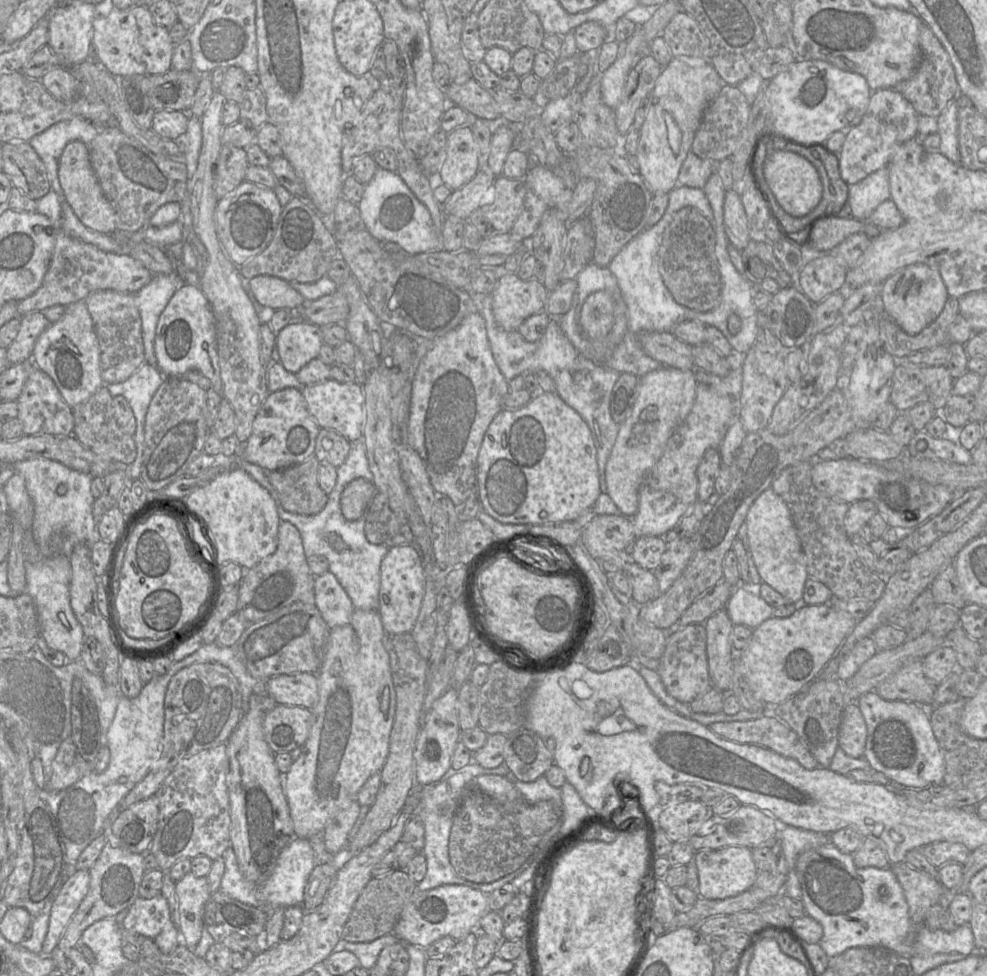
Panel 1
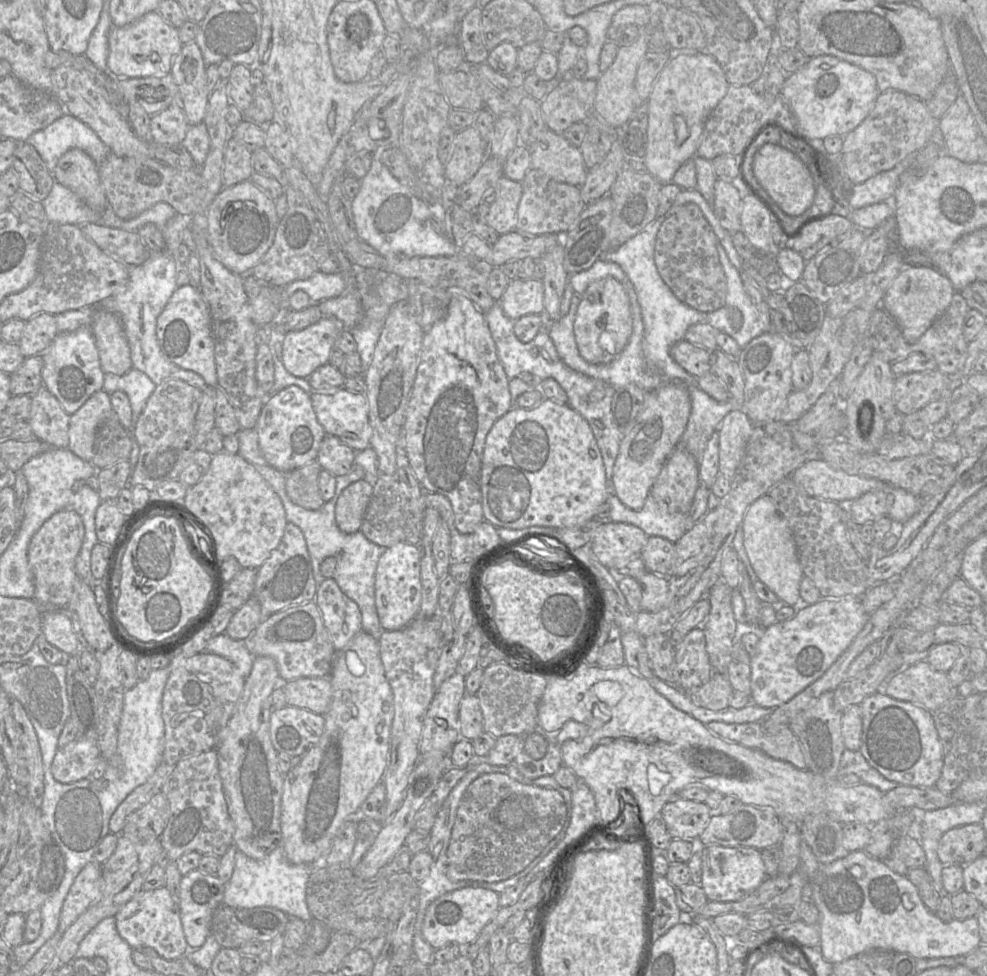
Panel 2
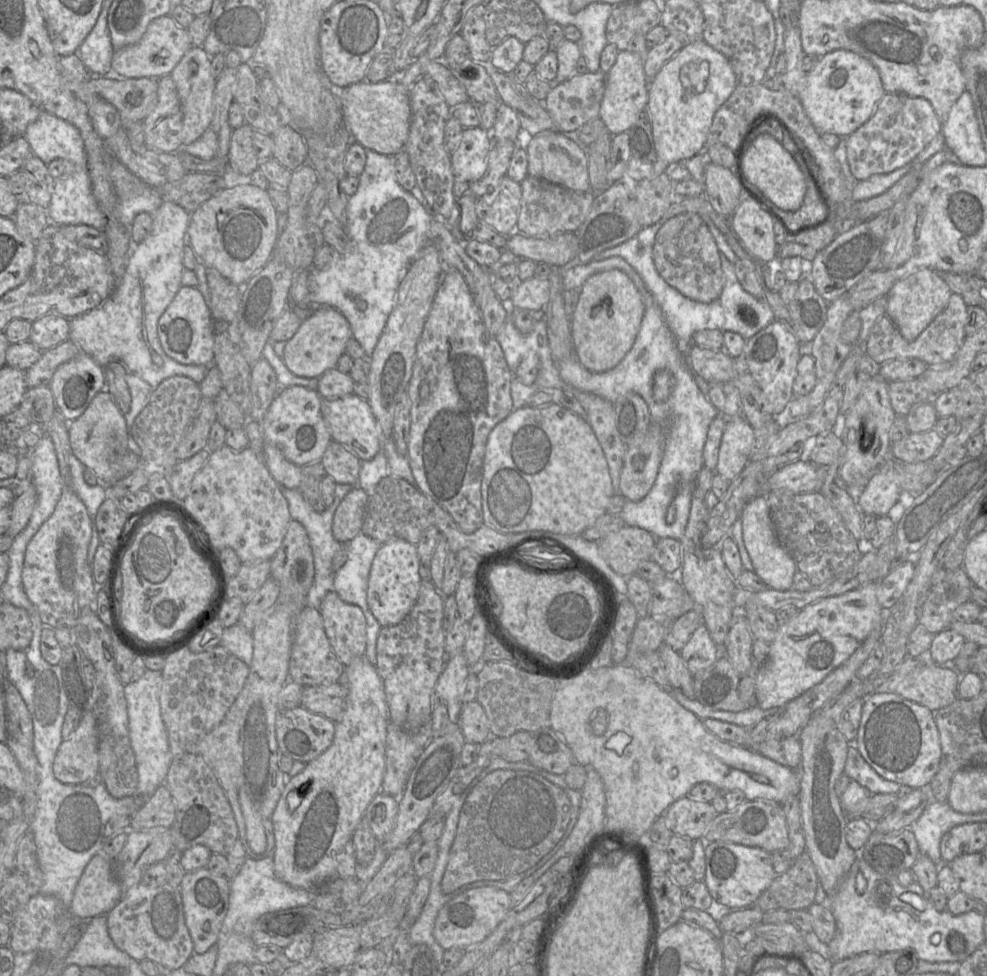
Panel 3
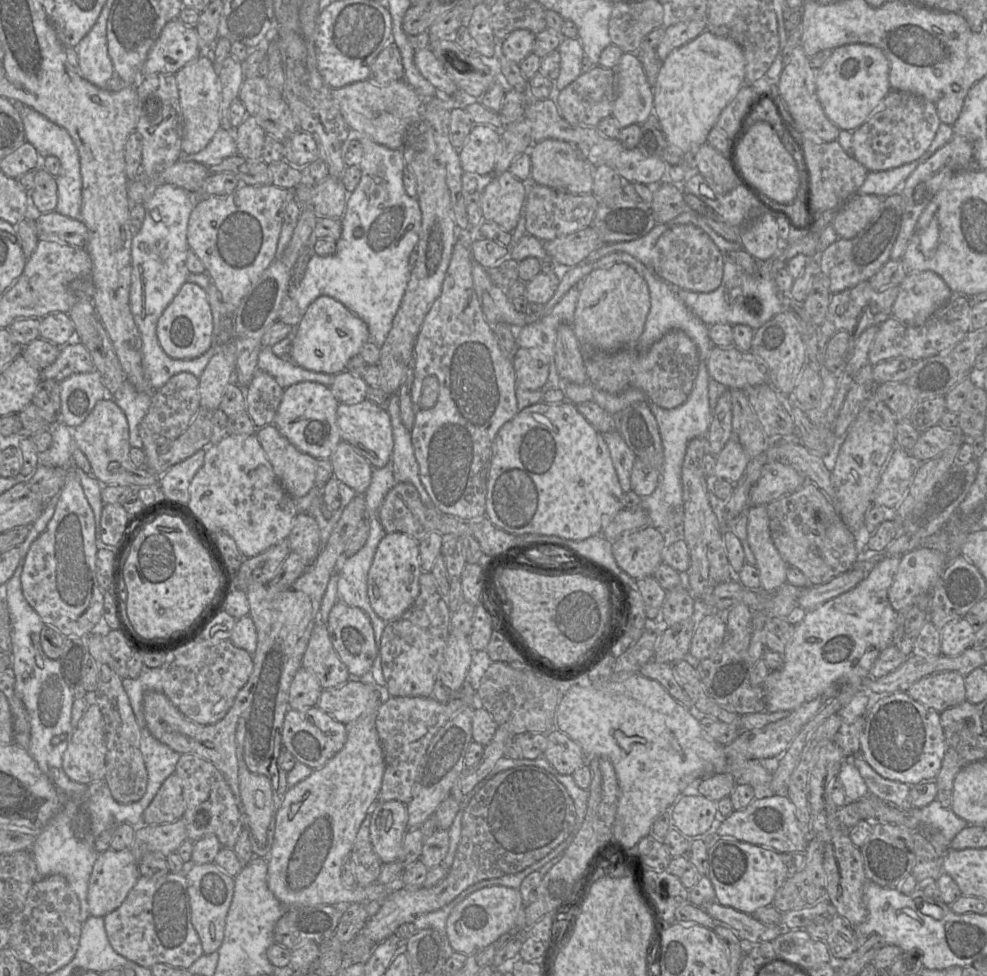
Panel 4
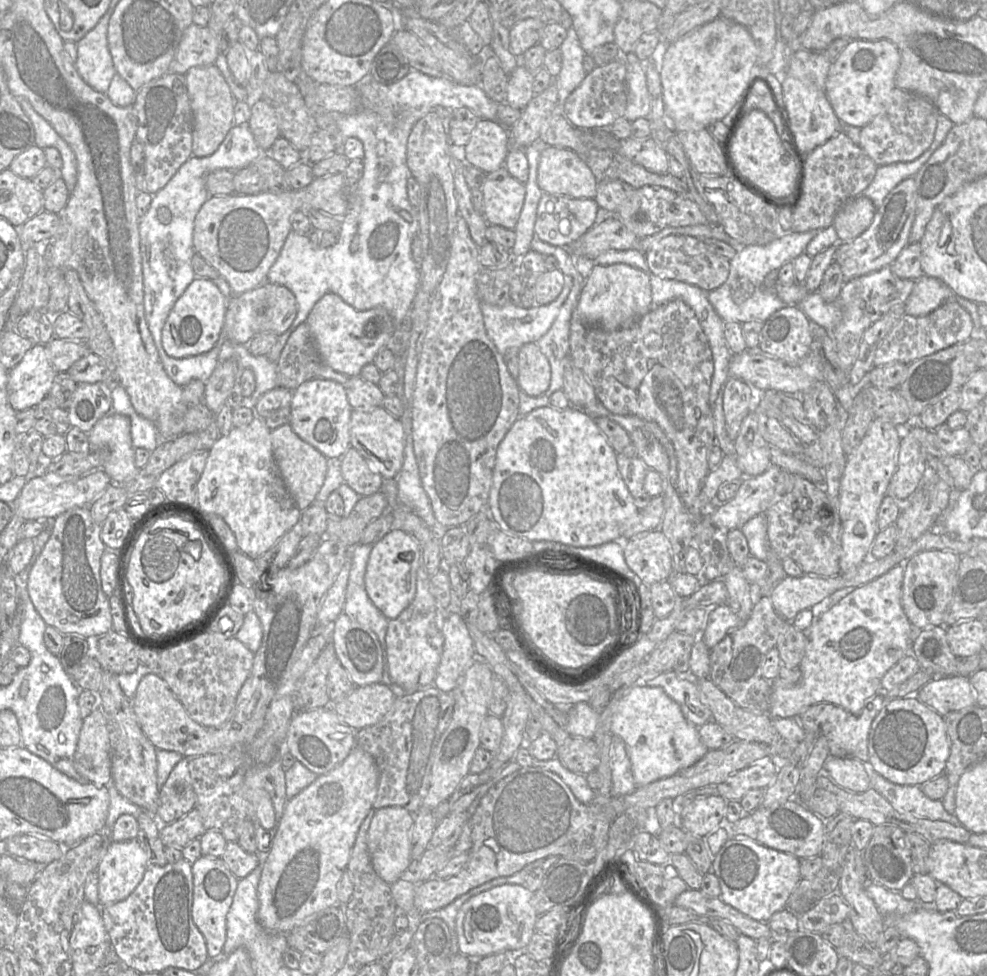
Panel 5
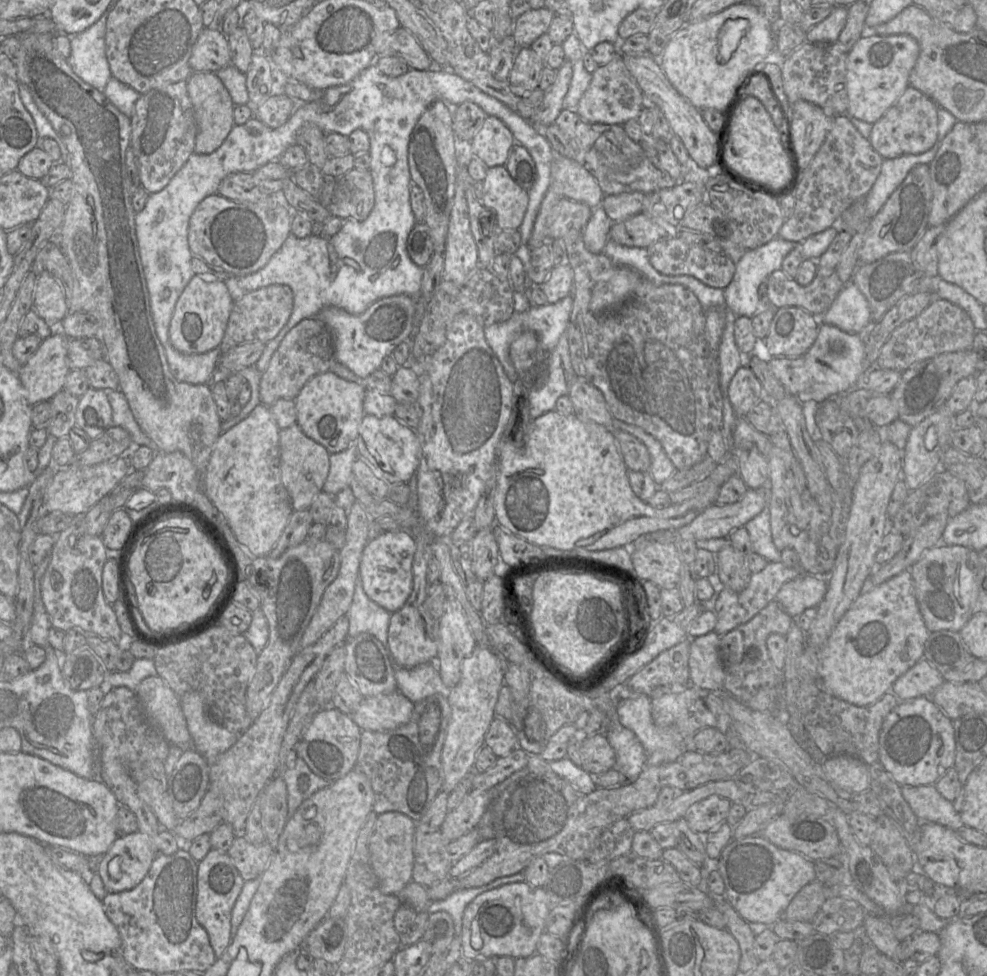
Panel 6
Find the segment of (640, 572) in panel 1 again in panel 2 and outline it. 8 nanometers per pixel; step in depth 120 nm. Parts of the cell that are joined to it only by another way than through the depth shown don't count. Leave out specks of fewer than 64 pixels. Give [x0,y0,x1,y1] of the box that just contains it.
[637,571,679,612]

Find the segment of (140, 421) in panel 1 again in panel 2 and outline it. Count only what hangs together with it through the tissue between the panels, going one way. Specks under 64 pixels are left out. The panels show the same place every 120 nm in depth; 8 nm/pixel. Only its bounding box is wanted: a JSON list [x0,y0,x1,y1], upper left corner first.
[103,368,157,472]

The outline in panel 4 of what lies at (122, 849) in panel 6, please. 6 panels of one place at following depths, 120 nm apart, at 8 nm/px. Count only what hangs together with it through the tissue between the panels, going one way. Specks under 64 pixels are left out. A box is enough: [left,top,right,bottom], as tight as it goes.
[87,849,140,917]

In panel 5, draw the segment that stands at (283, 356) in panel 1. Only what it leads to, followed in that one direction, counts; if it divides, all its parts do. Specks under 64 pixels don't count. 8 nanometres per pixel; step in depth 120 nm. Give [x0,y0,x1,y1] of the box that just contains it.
[305,293,396,377]

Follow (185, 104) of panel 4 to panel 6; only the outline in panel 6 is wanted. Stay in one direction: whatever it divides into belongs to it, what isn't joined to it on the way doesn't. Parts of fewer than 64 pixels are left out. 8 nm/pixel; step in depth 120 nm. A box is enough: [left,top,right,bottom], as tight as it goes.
[186,72,235,154]

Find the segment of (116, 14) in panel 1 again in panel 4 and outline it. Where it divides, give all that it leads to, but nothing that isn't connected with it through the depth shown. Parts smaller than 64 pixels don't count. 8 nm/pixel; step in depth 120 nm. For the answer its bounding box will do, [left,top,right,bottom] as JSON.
[141,19,203,77]

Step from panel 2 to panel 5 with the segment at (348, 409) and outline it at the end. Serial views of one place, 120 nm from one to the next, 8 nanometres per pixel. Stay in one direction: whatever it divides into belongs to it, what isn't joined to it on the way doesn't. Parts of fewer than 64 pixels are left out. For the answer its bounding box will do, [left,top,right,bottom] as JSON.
[349,406,405,479]

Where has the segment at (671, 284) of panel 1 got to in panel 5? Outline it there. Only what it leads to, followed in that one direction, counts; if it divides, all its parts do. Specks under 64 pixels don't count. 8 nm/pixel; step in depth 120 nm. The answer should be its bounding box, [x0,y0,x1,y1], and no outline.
[645,235,730,292]

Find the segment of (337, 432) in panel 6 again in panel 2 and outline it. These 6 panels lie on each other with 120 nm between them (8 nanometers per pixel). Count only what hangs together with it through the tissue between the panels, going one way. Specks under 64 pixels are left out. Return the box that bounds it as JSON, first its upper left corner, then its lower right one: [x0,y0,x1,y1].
[256,385,326,473]

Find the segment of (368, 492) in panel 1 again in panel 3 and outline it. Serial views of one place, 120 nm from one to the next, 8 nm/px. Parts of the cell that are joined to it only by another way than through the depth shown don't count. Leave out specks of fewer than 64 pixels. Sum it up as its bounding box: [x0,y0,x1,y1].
[332,486,369,543]

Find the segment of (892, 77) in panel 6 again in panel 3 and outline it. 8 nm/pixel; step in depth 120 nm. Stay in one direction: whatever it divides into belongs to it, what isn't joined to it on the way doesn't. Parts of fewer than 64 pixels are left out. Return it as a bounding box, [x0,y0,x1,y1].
[798,50,885,137]

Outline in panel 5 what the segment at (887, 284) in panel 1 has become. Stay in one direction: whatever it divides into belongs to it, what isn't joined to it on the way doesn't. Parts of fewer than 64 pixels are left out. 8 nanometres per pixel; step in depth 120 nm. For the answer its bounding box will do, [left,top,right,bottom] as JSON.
[904,275,953,315]

